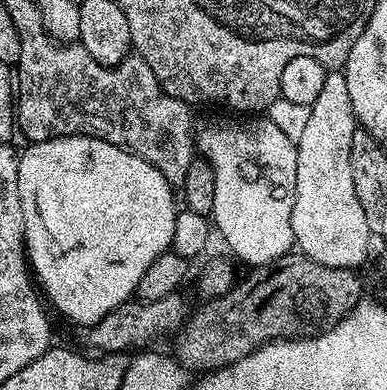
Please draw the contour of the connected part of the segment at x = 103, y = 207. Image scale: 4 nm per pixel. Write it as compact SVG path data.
M77 134L36 142L25 148L18 159L18 187L24 212L28 265L51 307L54 305L79 328L94 326L104 320L108 312L131 301L140 276L148 272L156 256L171 249L179 212L170 191L172 183L155 166L148 164L148 160L136 156L125 146L108 144L103 138Z

